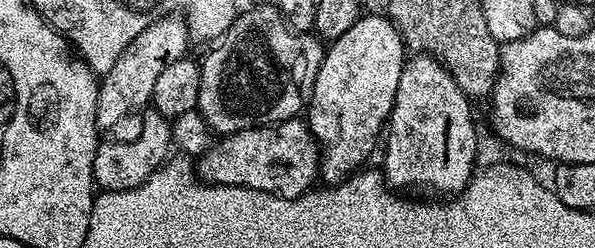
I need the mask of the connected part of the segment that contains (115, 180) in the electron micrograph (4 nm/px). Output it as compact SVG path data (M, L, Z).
M152 109L146 110L141 117L141 132L134 139L117 139L114 143L102 142L98 146L93 166L93 182L101 191L135 189L143 185L143 181L147 181L147 177L151 177L151 173L155 173L158 167L170 158L173 147L170 120Z

